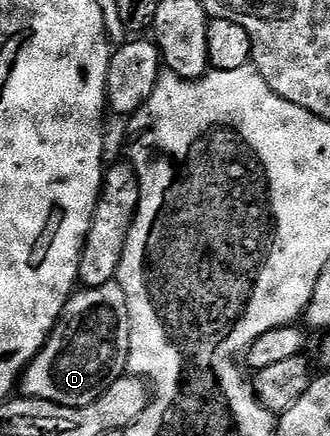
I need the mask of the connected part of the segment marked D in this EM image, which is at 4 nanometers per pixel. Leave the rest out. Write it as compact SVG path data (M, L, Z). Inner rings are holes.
M116 281L78 290L67 301L41 352L25 368L25 373L19 380L20 394L31 399L46 399L64 407L91 405L91 401L103 397L103 393L111 389L111 385L115 385L115 381L119 381L121 376L126 374L132 332L127 313L127 293L123 293L123 289Z

